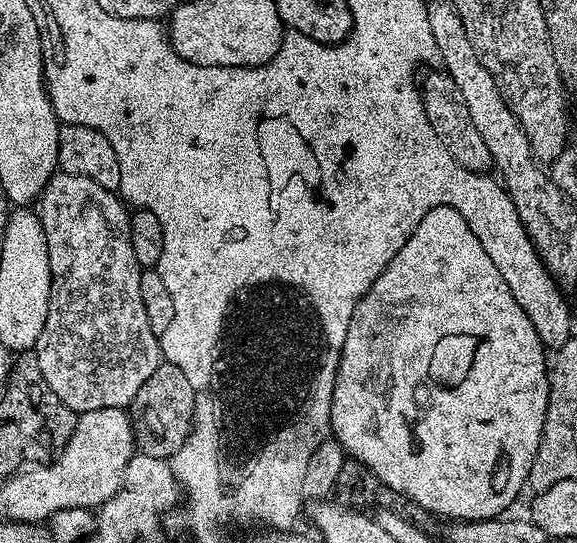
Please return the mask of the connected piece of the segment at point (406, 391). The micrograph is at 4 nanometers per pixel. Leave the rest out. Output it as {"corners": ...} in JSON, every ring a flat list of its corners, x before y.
{"corners":[[436,207,415,225,415,233,391,257,387,269,379,273,375,285,355,305,355,313,351,325,347,329,347,337,343,341,343,353,339,361,339,369,335,377,335,393,331,401,332,438,338,439,346,456,357,459,377,478,382,488,390,487,397,495,418,503,425,511,433,515,446,515,446,520,459,519,496,519,504,516,505,511,517,499,529,481,531,461,535,461,535,453,539,449,539,441,543,433,543,425,547,417,549,404,549,368,547,348,541,343,539,333,535,333,535,325,531,325,527,313,515,301,507,281,495,269,491,257,483,253,483,245,475,233,471,233,471,225,453,207]]}

